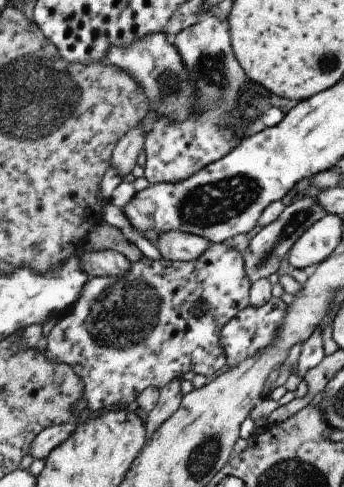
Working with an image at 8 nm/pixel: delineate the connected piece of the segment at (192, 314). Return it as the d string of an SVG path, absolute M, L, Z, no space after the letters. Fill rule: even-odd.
M209 243L209 245L191 261L172 262L163 258L151 260L143 256L135 263L131 264L126 274L120 276L99 276L91 278L89 283L83 287L81 295L77 299L73 309L69 313L65 313L57 319L53 326L50 336L48 337L48 346L45 355L49 361L59 361L59 363L67 363L75 369L75 373L83 379L85 391L83 397L87 400L86 408L89 411L103 411L109 407L117 407L117 405L131 405L135 399L148 387L156 387L160 390L163 386L167 386L169 382L181 379L183 373L191 371L191 373L199 373L205 377L215 375L223 365L226 359L221 347L219 347L218 335L221 327L225 325L241 308L248 305L248 291L251 282L244 275L244 265L242 262L242 254L229 243Z

